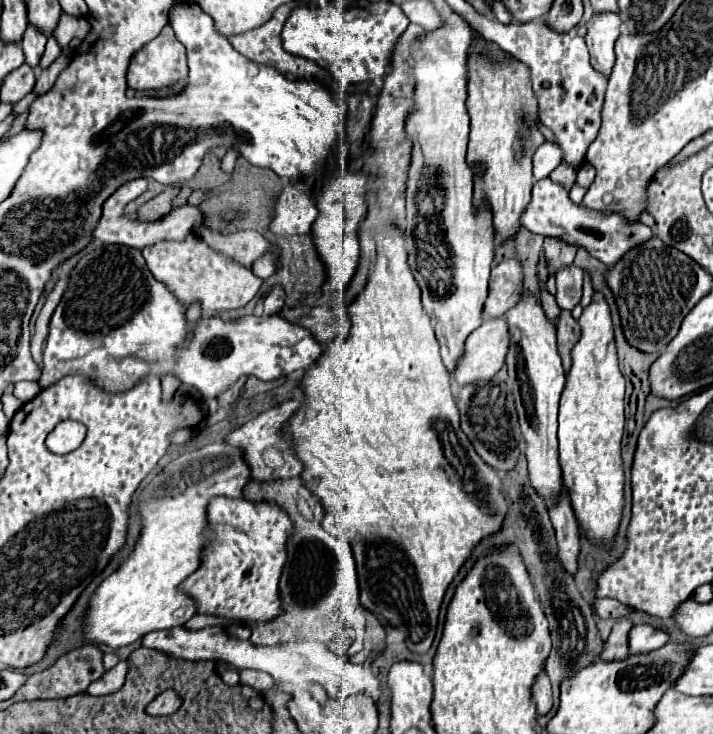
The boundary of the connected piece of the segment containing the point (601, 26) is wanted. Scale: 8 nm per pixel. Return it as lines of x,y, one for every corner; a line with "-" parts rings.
600,13
600,15
594,15
594,21
586,33
590,65
606,79
610,77
616,61
614,43
616,43
616,37
620,35
620,23
622,21
616,13

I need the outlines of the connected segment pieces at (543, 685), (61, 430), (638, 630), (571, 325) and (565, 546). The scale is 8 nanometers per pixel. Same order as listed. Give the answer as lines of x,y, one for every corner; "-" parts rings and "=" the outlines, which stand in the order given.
544,671
540,673
540,677
534,683
534,701
538,705
540,715
550,713
550,709
552,709
552,689
550,689
550,681
548,681
=
66,420
59,423
46,439
46,445
52,453
56,455
66,455
72,453
80,447
80,443
86,437
86,429
82,423
=
634,625
630,631
630,651
648,653
668,643
668,633
658,631
652,625
=
562,311
558,321
558,353
562,357
566,371
570,371
572,367
572,347
576,345
578,337
580,337
580,325
572,319
570,311
=
566,491
560,493
560,501
550,511
550,521
556,531
556,543
558,543
558,561
564,567
566,573
572,577
578,571
578,555
580,555
580,533
578,523
572,513
572,507
568,505

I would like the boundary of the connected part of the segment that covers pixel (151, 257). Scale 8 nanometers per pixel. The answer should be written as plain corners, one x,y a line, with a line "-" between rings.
190,233
184,241
158,241
148,245
142,251
150,273
164,283
172,295
188,309
192,303
200,303
202,317
216,317
222,311
240,309
254,299
262,287
262,279
258,279
250,269
240,265
238,261
228,259
226,255
214,251
202,237

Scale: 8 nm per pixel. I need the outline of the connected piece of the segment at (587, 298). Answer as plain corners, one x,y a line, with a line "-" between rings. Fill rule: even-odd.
587,271
583,272
584,272
583,293
582,293
583,296
581,298
580,305
582,306
582,308
585,308
591,303
594,290
592,287
590,276
588,275

